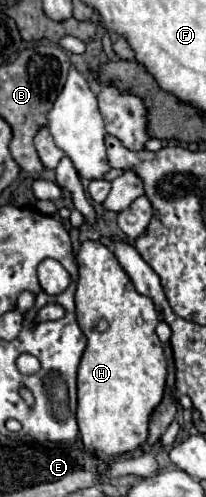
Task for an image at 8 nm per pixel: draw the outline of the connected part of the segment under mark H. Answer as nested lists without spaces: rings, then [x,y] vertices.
[[[83,242],[75,257],[79,266],[79,282],[75,292],[77,322],[87,336],[87,348],[83,352],[77,376],[79,408],[77,422],[81,440],[87,448],[103,452],[107,456],[123,456],[141,448],[149,436],[149,416],[157,408],[166,388],[167,363],[163,356],[161,340],[155,336],[159,314],[153,300],[139,294],[129,276],[119,266],[115,254],[101,242]]]

